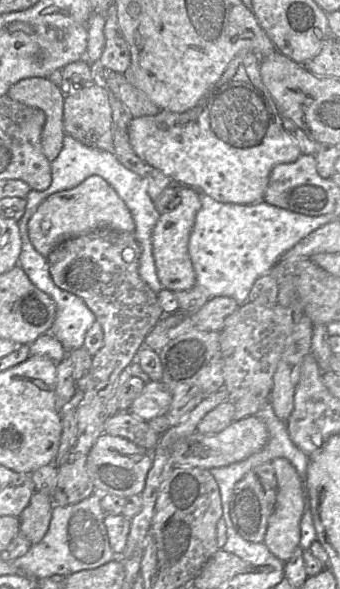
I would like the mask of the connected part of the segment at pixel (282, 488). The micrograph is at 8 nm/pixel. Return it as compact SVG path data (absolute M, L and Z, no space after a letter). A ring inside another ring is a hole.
M278 457L272 461L277 479L277 498L274 510L268 519L264 543L270 552L283 562L287 562L299 546L301 529L300 523L304 512L302 482L292 463Z

